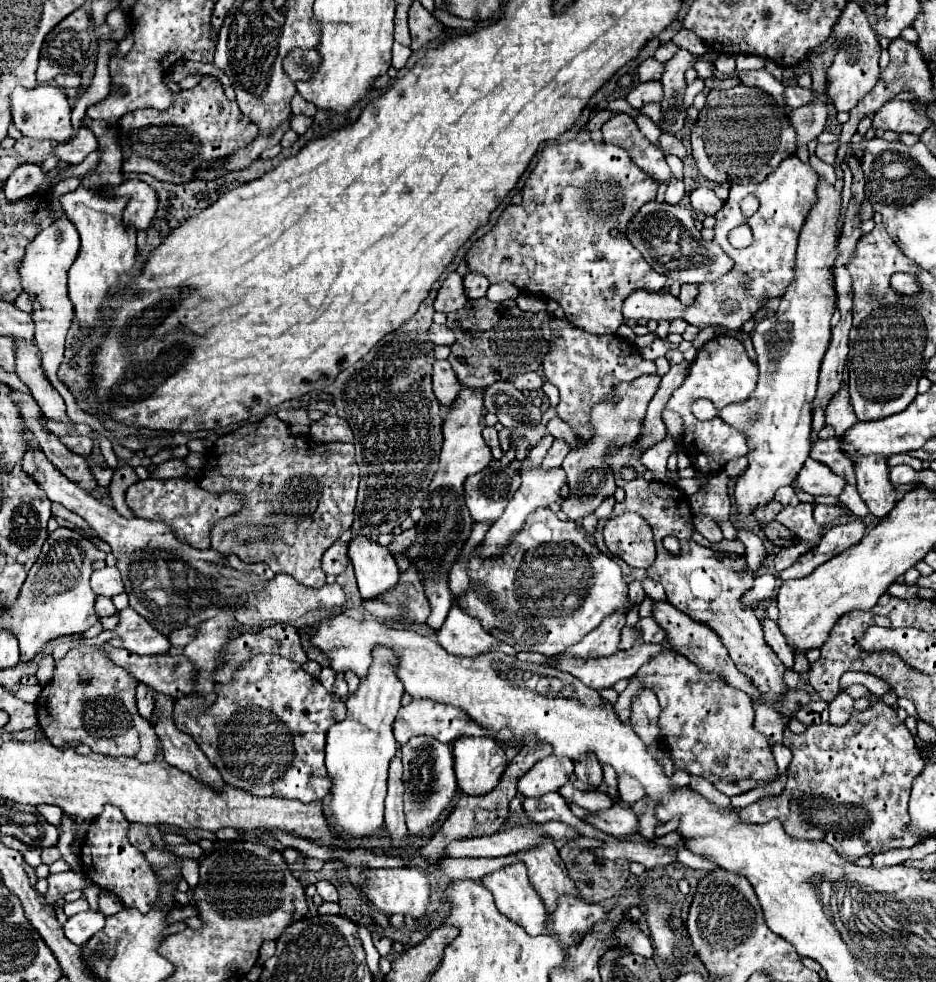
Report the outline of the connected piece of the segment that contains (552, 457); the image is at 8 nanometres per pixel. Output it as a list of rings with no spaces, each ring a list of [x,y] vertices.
[[[555,441],[555,443],[551,445],[551,449],[547,451],[547,455],[545,455],[545,459],[543,459],[543,463],[541,463],[541,469],[559,467],[567,453],[569,453],[569,445],[567,445],[565,441]]]

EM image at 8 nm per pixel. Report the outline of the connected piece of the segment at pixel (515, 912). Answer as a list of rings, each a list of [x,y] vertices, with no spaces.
[[[513,863],[513,865],[507,865],[507,867],[491,873],[491,875],[485,875],[485,877],[483,877],[483,883],[485,883],[485,887],[493,893],[497,909],[499,909],[507,919],[511,919],[513,923],[519,923],[529,935],[549,933],[549,931],[545,929],[547,911],[545,911],[543,899],[539,897],[539,893],[537,893],[535,887],[531,885],[531,881],[529,881],[529,877],[527,877],[527,869],[523,867],[523,863]]]

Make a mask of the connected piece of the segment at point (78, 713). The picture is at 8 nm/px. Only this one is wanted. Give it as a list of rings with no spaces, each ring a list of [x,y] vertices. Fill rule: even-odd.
[[[79,645],[71,649],[57,663],[53,679],[43,687],[35,703],[45,737],[59,749],[65,749],[71,741],[77,741],[91,747],[95,753],[135,757],[141,763],[155,761],[159,739],[149,721],[137,711],[137,683],[139,681],[135,681],[123,667],[115,665],[99,645]],[[85,669],[93,673],[93,681],[89,685],[79,683],[79,673]]]

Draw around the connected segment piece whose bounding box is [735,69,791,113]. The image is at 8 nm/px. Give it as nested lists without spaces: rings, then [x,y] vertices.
[[[759,69],[759,71],[743,71],[743,75],[741,75],[741,71],[735,71],[735,75],[741,79],[743,85],[759,87],[759,89],[767,91],[769,95],[773,95],[773,97],[781,103],[781,107],[783,107],[787,113],[791,111],[789,107],[783,105],[783,91],[785,91],[785,85],[783,85],[781,81],[777,81],[777,79],[775,79],[771,73],[767,73],[765,69]]]

